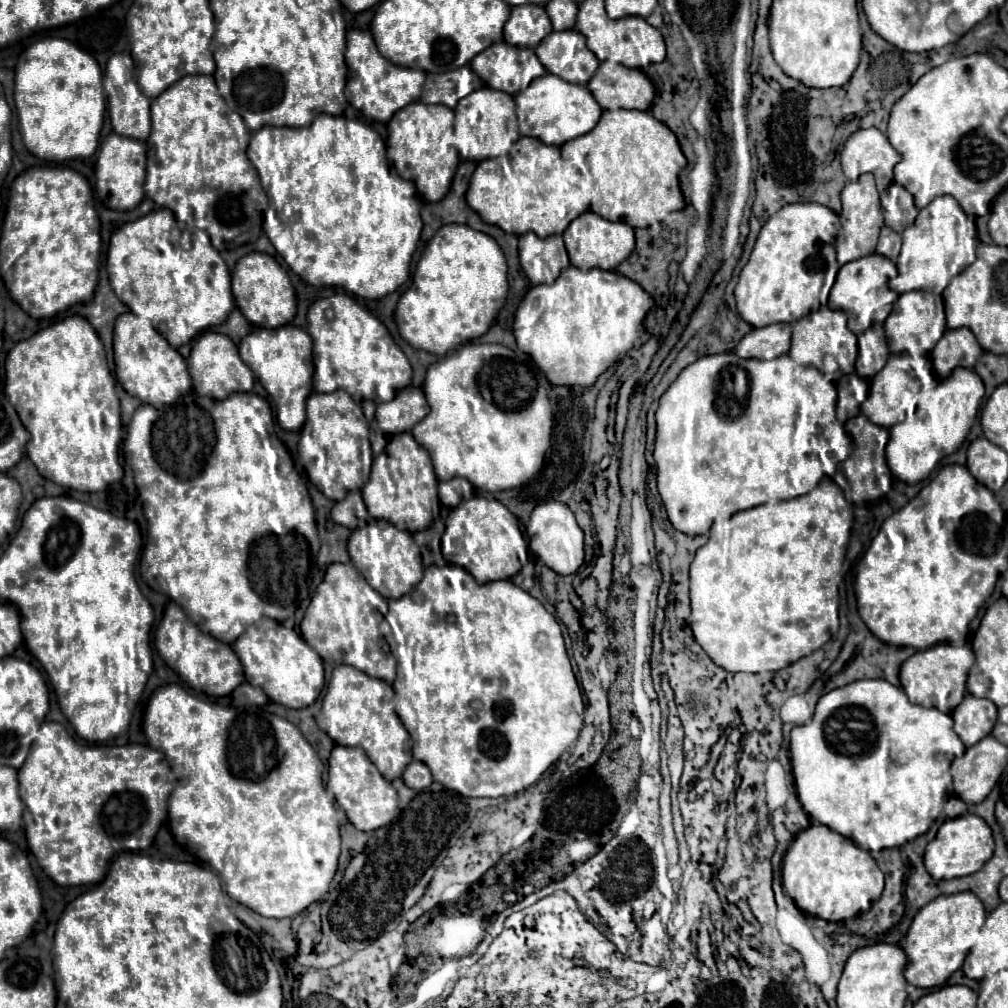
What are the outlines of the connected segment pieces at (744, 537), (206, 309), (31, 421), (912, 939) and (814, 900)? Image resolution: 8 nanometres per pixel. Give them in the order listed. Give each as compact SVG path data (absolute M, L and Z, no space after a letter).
M822 478L820 480L820 484L812 490L812 492L808 492L808 494L804 494L804 496L798 496L798 498L788 498L788 500L772 500L772 502L764 502L764 504L758 504L758 506L754 506L754 508L748 508L748 510L744 510L744 512L734 512L730 518L716 518L714 522L712 522L712 526L710 526L710 530L708 530L708 534L696 534L696 535L707 535L708 542L702 546L702 548L698 548L698 552L696 552L696 556L694 556L694 562L690 565L690 606L691 606L691 616L690 616L690 627L692 632L694 632L694 638L696 638L696 642L704 648L704 652L714 660L714 664L718 664L720 668L724 668L724 670L728 670L728 672L738 673L738 672L746 672L746 673L760 673L760 672L776 672L776 670L780 670L780 668L786 668L786 666L790 666L790 664L794 664L796 660L800 660L800 658L804 658L804 656L808 656L808 654L812 654L814 650L818 650L818 648L822 648L830 638L832 638L832 634L836 634L839 629L839 588L838 583L841 582L843 578L842 565L845 559L847 545L850 540L850 526L853 524L853 513L852 508L850 508L850 503L846 502L846 498L844 498L844 492L840 490L840 486L832 480L832 478Z
M168 208L152 210L144 218L128 222L118 232L112 234L106 258L110 284L118 300L122 300L128 306L126 312L134 312L140 320L150 322L154 330L160 332L178 354L180 354L178 349L192 338L196 338L200 332L204 332L210 326L222 324L228 318L230 310L234 308L228 266L220 258L220 254L210 246L210 238L204 232L198 232L196 238L192 240L190 250L184 250L180 244L182 232L184 232L182 224L176 220L172 210Z
M64 318L62 322L40 330L30 340L18 342L8 352L4 368L6 396L10 404L14 404L22 424L32 436L26 444L26 454L44 478L80 492L100 492L124 476L124 470L118 462L122 422L116 380L108 366L104 346L86 318Z
M958 892L954 896L938 896L926 908L922 908L900 942L908 956L906 980L918 988L936 988L942 986L956 970L962 968L964 958L968 954L966 934L970 930L980 930L986 920L986 910L982 902L972 892Z
M812 824L810 828L802 830L796 840L792 842L792 846L788 848L784 862L782 862L782 888L784 892L796 902L796 906L816 918L828 920L828 922L842 922L848 920L856 914L868 912L872 902L880 898L882 890L884 890L884 874L880 872L878 864L874 862L874 858L858 848L850 838L830 830L824 824Z

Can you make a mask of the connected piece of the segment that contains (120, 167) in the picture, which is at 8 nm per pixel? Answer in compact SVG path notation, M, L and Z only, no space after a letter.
M110 134L98 152L96 160L96 196L112 210L132 210L144 198L146 180L146 144L126 136Z

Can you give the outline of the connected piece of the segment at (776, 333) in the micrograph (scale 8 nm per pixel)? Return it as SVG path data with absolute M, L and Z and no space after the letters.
M770 324L764 328L752 328L736 346L736 354L742 358L772 360L790 350L790 324Z

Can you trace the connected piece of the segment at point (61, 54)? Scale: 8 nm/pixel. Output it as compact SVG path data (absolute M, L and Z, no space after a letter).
M44 38L32 44L16 64L14 102L22 140L34 156L46 162L64 162L96 152L106 112L102 72L96 58L76 44L62 38Z

